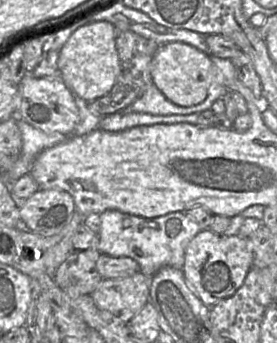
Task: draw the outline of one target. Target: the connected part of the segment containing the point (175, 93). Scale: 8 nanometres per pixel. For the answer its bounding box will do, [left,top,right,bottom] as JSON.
[151,42,212,107]

